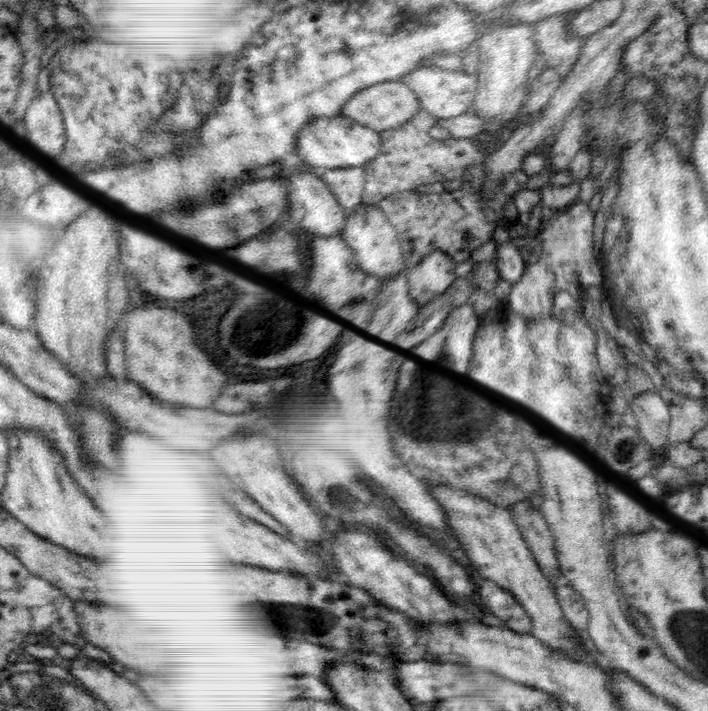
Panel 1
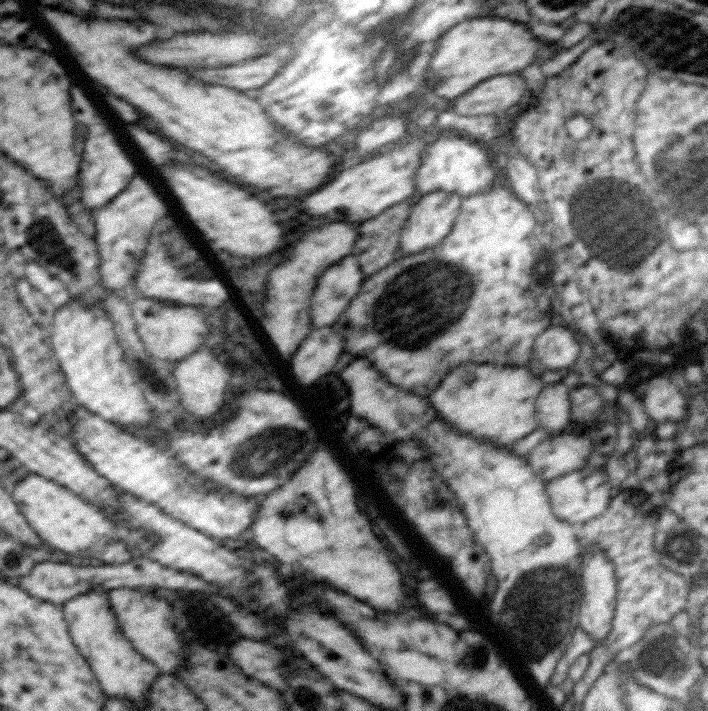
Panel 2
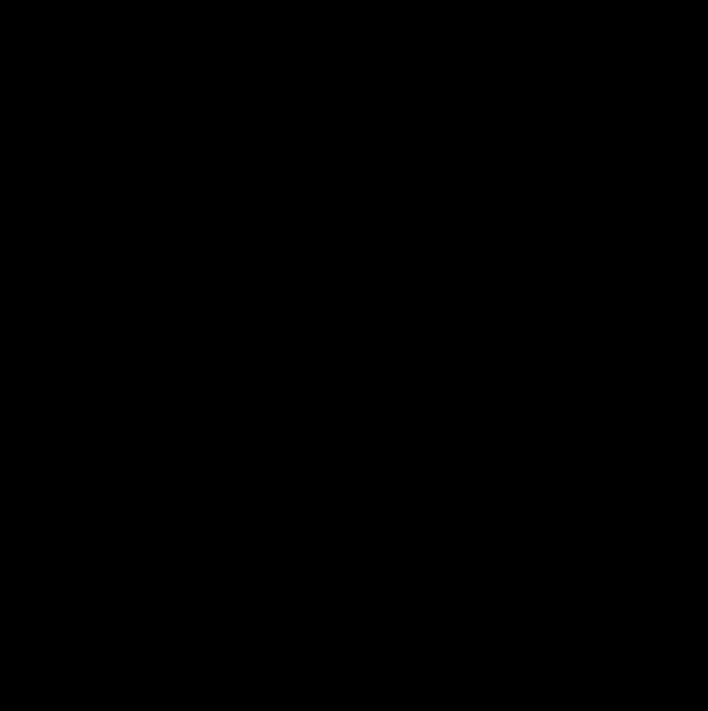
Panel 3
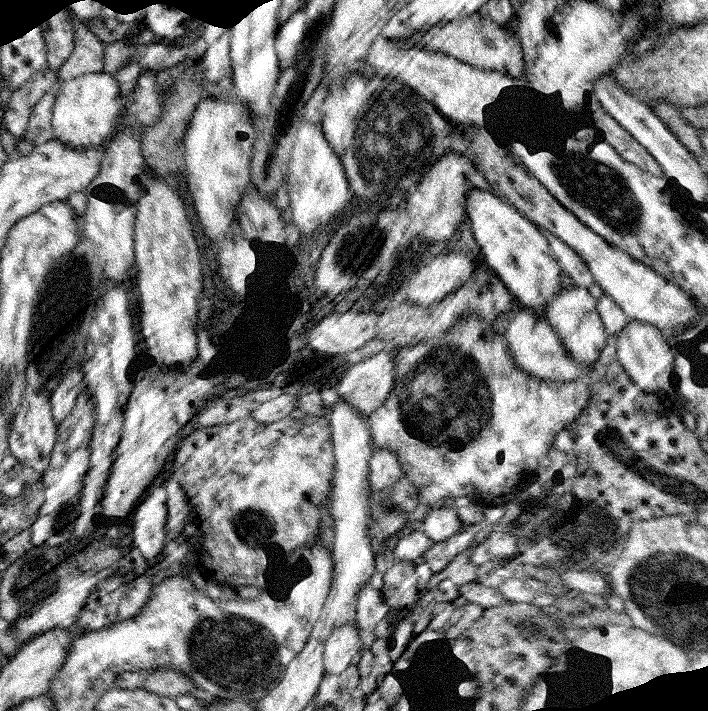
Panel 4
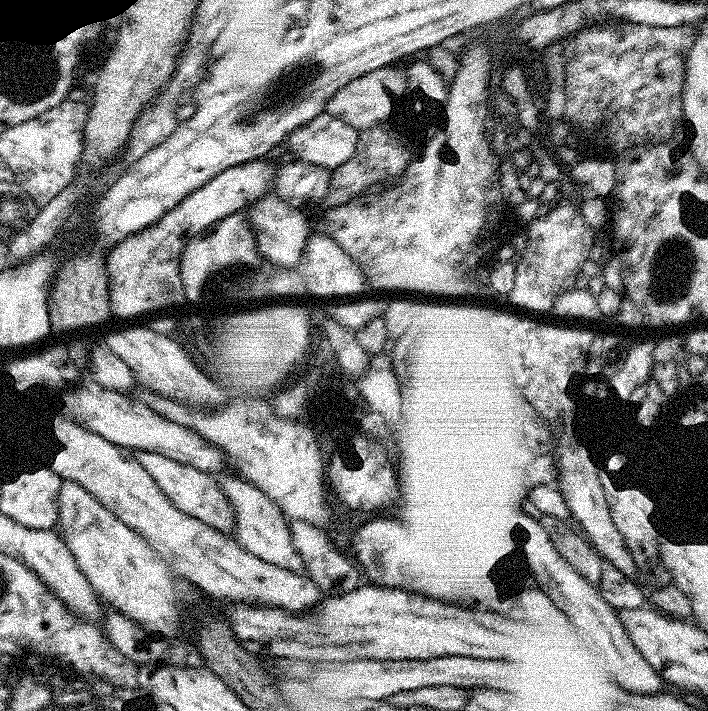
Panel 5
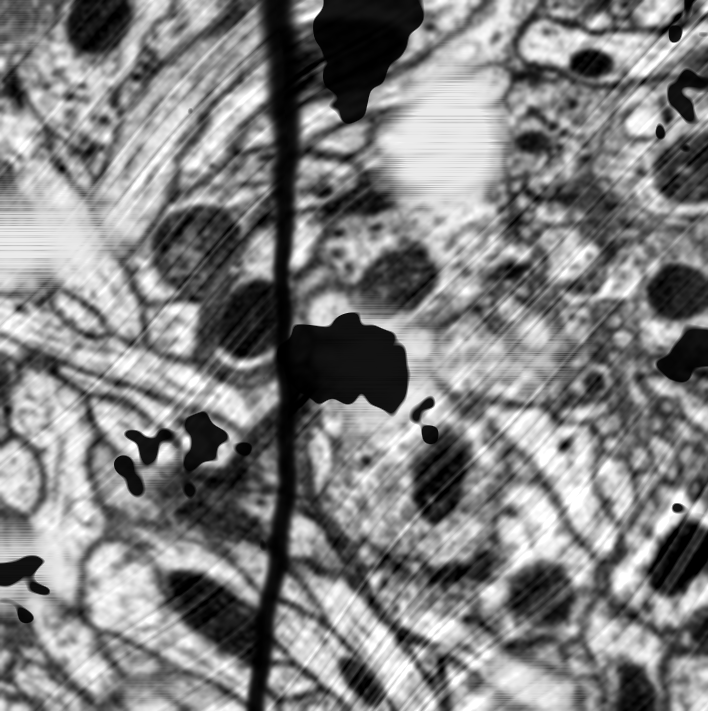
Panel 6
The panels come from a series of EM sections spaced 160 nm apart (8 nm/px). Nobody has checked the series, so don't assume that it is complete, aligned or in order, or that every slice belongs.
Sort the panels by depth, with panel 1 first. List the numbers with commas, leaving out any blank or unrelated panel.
1, 5, 6, 4, 2

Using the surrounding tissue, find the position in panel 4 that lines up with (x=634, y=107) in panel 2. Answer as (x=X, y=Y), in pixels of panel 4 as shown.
(x=701, y=521)

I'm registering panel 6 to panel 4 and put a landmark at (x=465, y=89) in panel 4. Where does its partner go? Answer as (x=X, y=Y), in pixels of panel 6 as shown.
(x=196, y=161)

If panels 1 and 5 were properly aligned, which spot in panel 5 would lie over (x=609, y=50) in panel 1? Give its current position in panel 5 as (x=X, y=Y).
(x=560, y=38)

